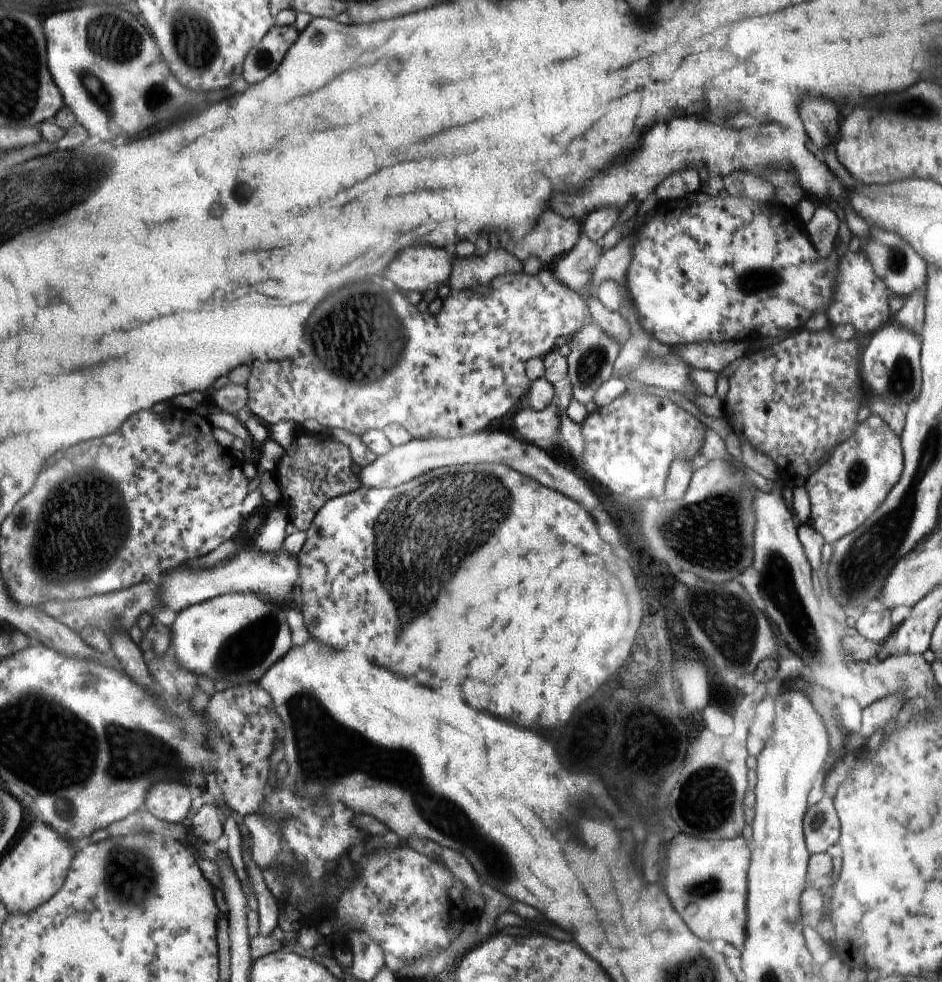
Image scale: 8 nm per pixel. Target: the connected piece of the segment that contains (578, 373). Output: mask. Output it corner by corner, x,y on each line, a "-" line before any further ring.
594,320
584,324
584,328
580,328
574,336
567,338
567,342
571,350
566,357
567,382
572,386
571,398
585,405
593,400
598,387
613,375
614,362
621,348

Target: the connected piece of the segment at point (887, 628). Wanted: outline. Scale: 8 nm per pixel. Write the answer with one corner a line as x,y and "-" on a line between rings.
871,607
859,612
855,617
854,630
874,644
882,644
891,639
896,630
896,626
890,621
890,610
886,608

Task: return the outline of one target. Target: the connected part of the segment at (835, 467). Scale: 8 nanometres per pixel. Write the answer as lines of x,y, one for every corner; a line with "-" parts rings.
869,416
852,432
843,443
840,443
832,452
830,459
816,469
805,482
804,490
808,492
811,504
811,513
807,522
816,532
820,533
824,542
830,545
838,542
844,535
854,532
874,515
886,502
887,496
902,478
902,438
898,438
895,429
881,416

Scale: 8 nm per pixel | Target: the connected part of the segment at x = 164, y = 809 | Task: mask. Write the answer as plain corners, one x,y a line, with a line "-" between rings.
184,782
156,784
149,794
147,806
150,812
164,822
182,824
192,817
192,804
201,793

